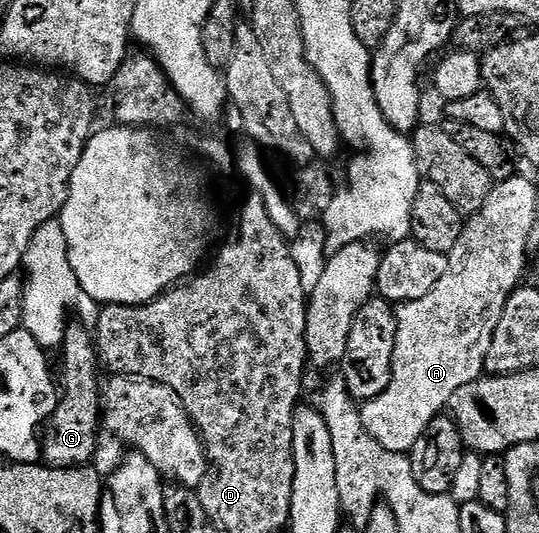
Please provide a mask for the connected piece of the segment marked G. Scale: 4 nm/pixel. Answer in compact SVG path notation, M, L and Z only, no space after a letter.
M70 322L61 346L61 389L54 413L44 424L40 436L42 460L52 468L76 468L88 464L97 449L97 429L101 427L101 381L97 379L98 350L92 332Z

